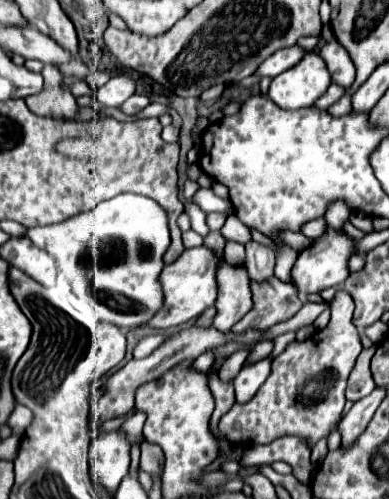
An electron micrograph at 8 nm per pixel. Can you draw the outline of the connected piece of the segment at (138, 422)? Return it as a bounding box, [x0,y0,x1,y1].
[123,412,145,444]

